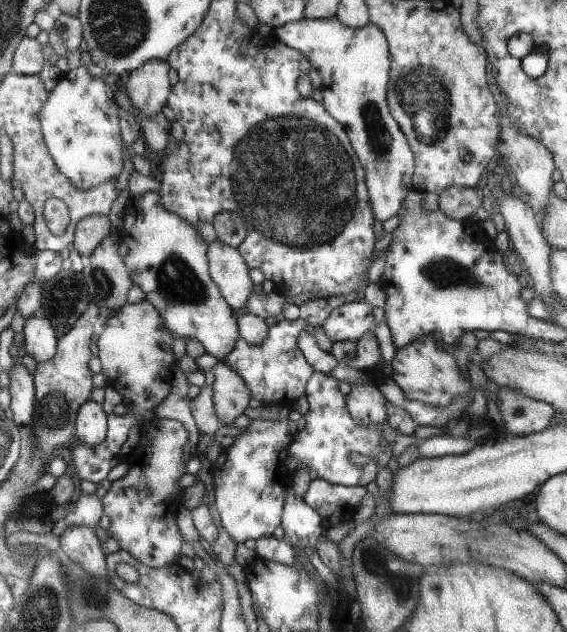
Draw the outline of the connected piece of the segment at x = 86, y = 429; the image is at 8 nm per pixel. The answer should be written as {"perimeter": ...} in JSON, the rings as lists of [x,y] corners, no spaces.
{"perimeter":[[[87,401],[82,404],[75,424],[78,443],[87,445],[101,444],[107,436],[109,415],[103,411],[98,401]]]}

